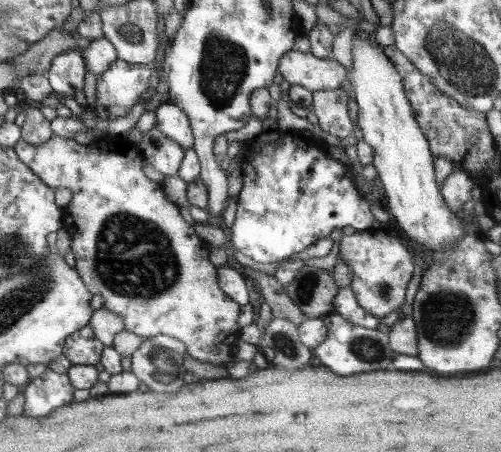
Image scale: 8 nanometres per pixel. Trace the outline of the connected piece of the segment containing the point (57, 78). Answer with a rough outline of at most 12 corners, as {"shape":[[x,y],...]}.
{"shape":[[78,48],[56,57],[44,75],[54,94],[83,90],[85,58]]}

